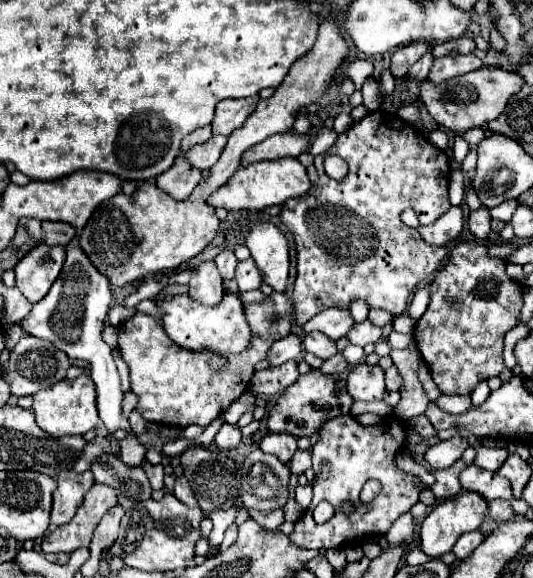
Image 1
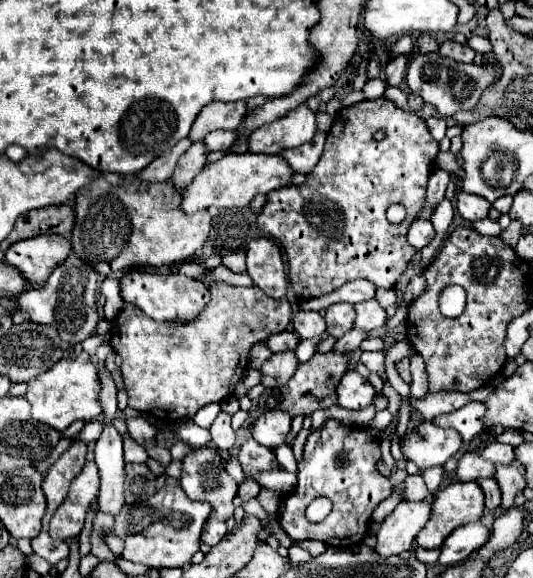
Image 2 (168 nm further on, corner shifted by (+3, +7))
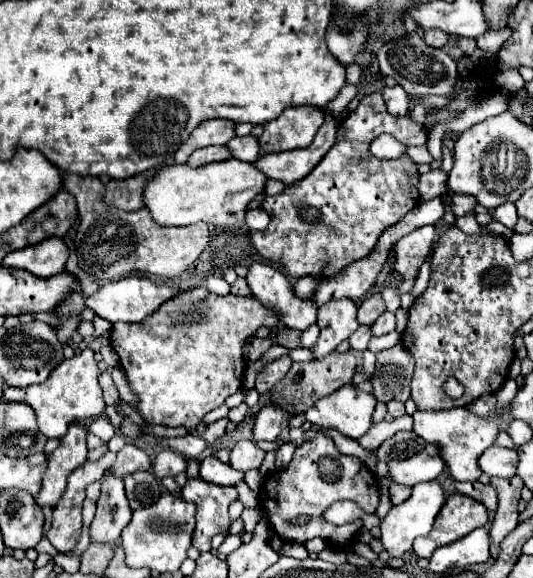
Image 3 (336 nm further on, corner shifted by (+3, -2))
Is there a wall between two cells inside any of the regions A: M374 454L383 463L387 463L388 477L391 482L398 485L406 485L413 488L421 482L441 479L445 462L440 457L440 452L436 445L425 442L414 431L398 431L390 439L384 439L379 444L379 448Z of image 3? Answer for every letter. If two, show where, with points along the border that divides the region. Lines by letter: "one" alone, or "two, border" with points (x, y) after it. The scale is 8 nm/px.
A: one

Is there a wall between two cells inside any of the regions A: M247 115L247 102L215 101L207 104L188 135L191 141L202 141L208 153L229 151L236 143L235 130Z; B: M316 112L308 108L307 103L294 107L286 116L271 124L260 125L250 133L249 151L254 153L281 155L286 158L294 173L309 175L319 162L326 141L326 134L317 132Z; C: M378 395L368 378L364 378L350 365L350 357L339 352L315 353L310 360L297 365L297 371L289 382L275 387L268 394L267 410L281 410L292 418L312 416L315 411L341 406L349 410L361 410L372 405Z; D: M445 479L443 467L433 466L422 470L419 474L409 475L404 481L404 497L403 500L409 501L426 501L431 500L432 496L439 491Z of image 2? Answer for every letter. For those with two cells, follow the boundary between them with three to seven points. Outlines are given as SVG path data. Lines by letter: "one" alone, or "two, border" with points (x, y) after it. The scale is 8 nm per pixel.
A: two, border (234, 131), (215, 129), (208, 133), (202, 141)
B: two, border (317, 132), (309, 141), (284, 149), (280, 154)
C: two, border (352, 367), (340, 378), (336, 385), (336, 404)
D: two, border (420, 473), (427, 492), (431, 497)

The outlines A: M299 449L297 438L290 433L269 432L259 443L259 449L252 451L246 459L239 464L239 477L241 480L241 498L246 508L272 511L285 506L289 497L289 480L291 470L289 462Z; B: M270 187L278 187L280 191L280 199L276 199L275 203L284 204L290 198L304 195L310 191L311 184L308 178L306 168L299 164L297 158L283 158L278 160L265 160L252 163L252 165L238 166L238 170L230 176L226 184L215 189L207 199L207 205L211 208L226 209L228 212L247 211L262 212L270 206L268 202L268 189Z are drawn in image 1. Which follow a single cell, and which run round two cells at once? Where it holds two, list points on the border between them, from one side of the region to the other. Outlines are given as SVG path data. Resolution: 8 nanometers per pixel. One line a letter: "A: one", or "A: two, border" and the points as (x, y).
A: two, border (259, 449), (274, 454), (287, 465)
B: one

